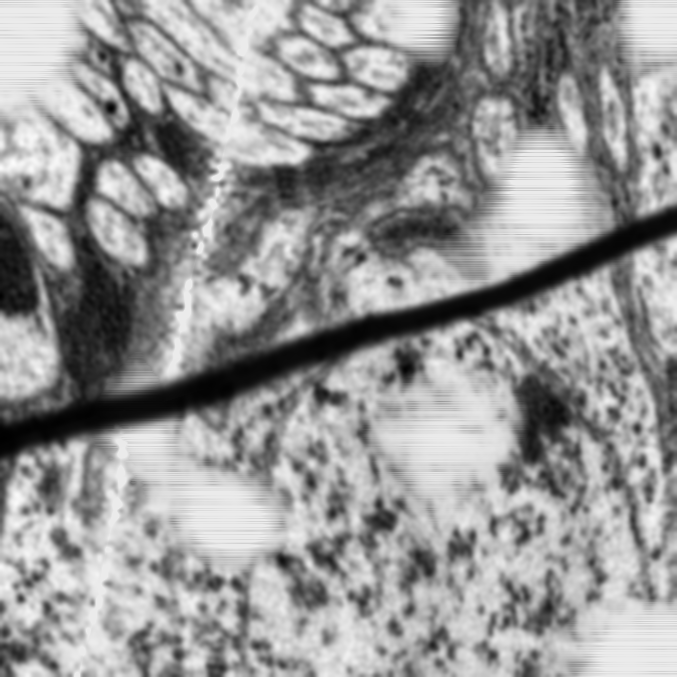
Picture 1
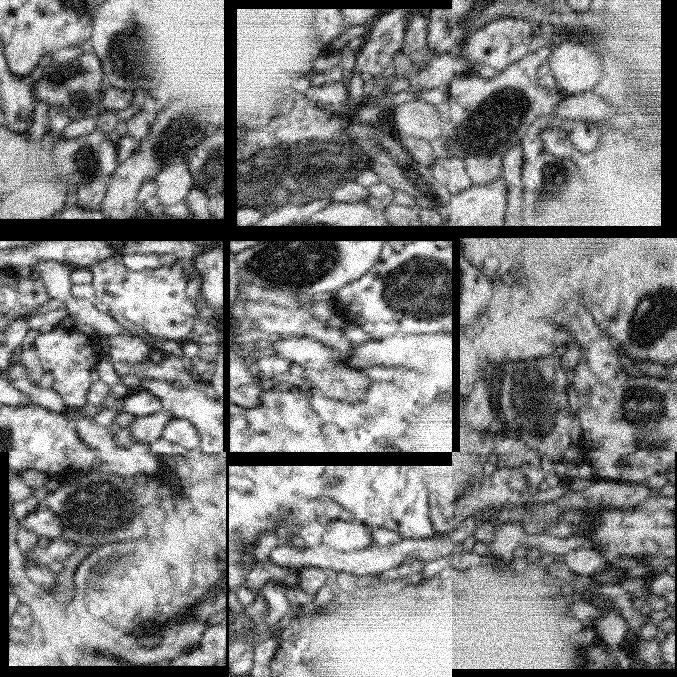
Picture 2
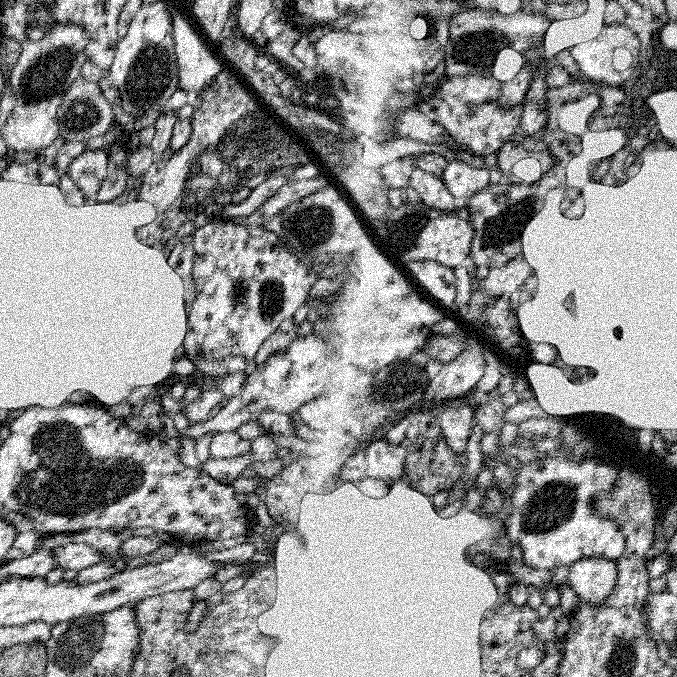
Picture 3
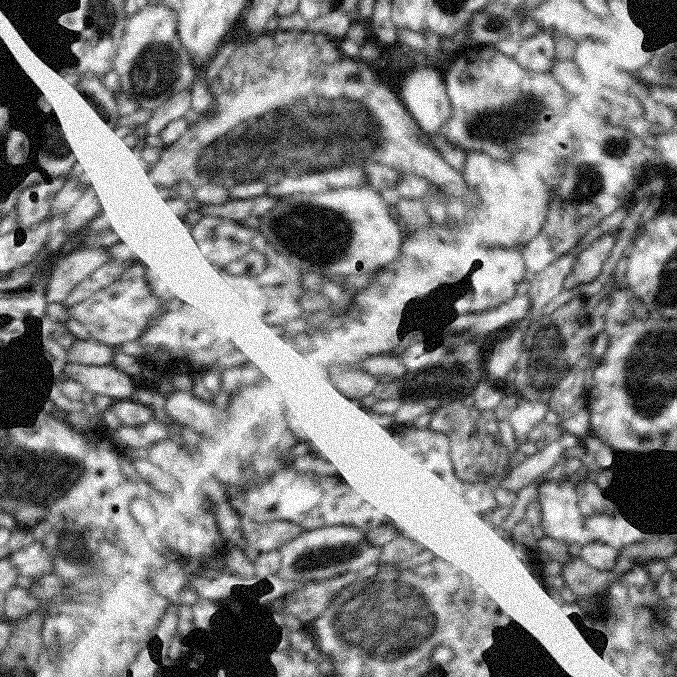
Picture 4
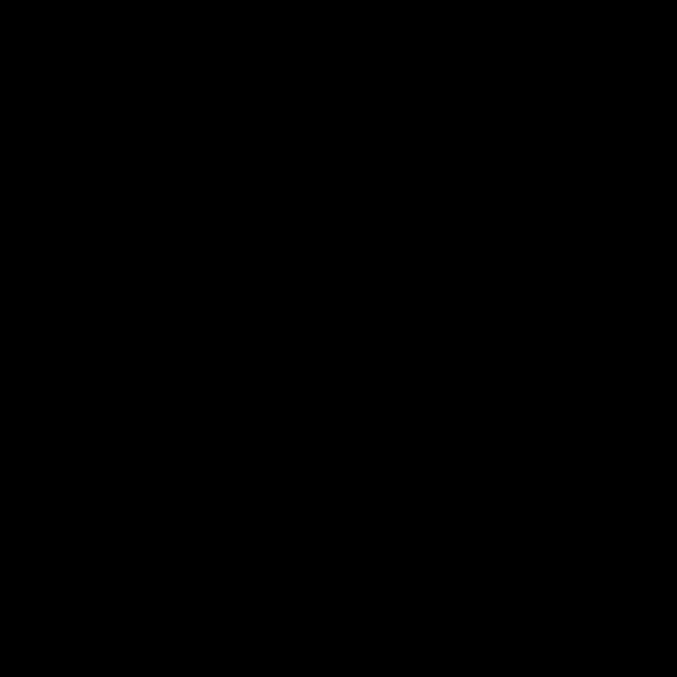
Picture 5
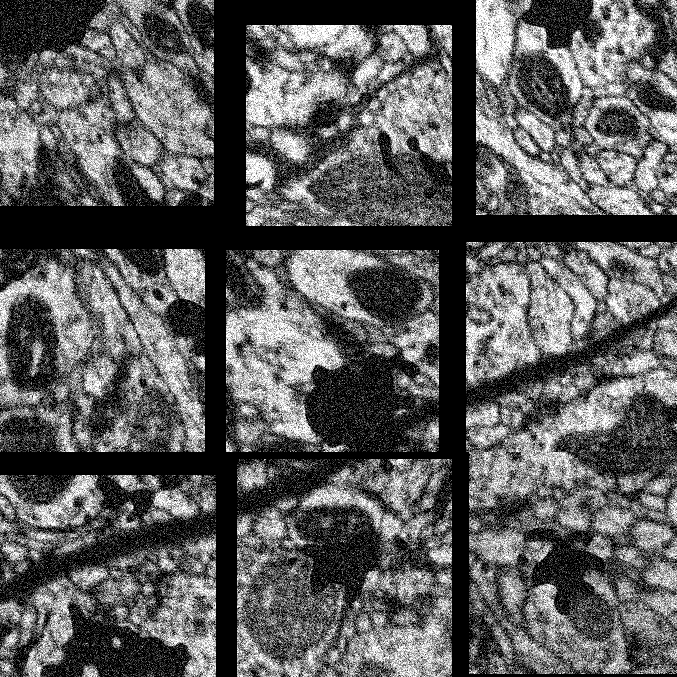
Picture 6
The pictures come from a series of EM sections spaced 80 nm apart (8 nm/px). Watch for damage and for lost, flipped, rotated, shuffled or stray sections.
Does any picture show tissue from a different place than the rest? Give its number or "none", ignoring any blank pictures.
1

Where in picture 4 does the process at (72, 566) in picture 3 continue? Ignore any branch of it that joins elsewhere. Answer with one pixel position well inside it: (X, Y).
(36, 561)

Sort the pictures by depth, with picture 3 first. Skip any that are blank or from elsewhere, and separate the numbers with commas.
3, 6, 4, 2

